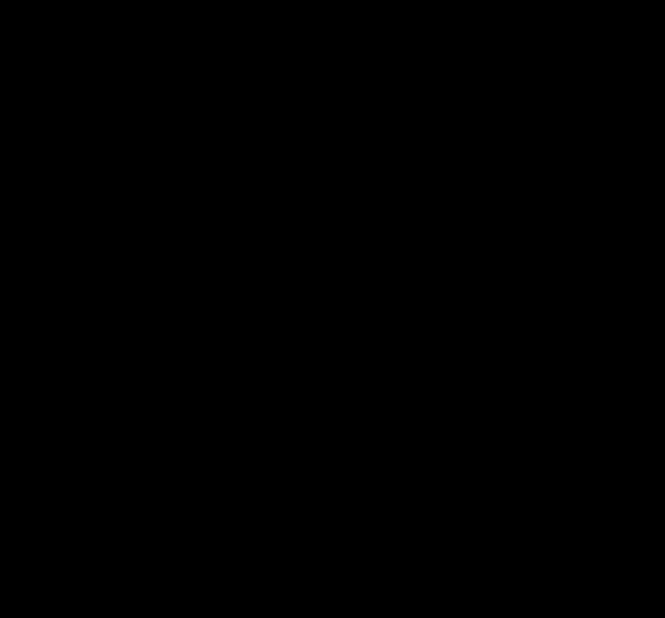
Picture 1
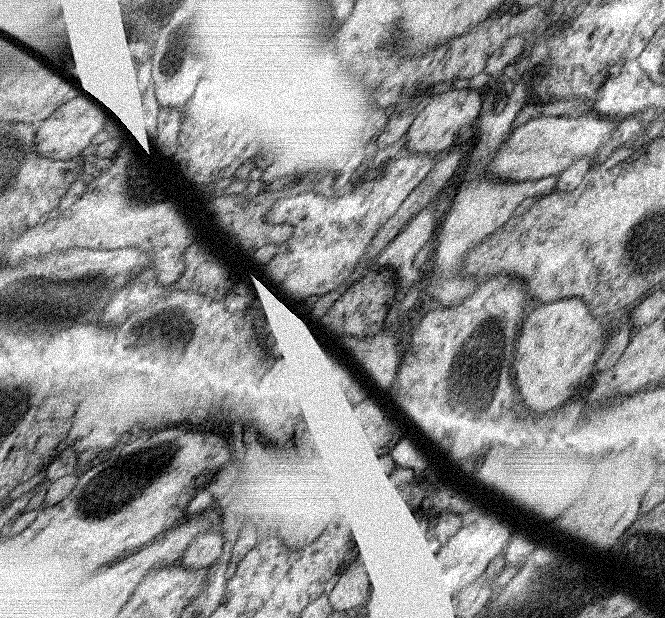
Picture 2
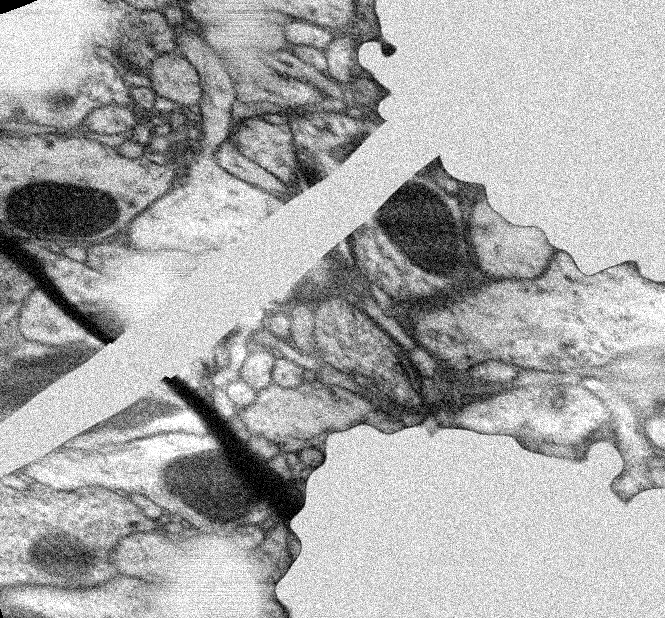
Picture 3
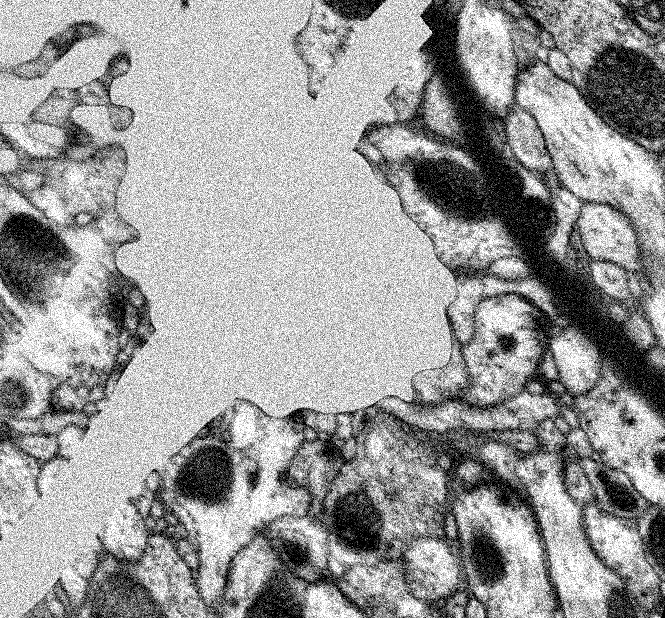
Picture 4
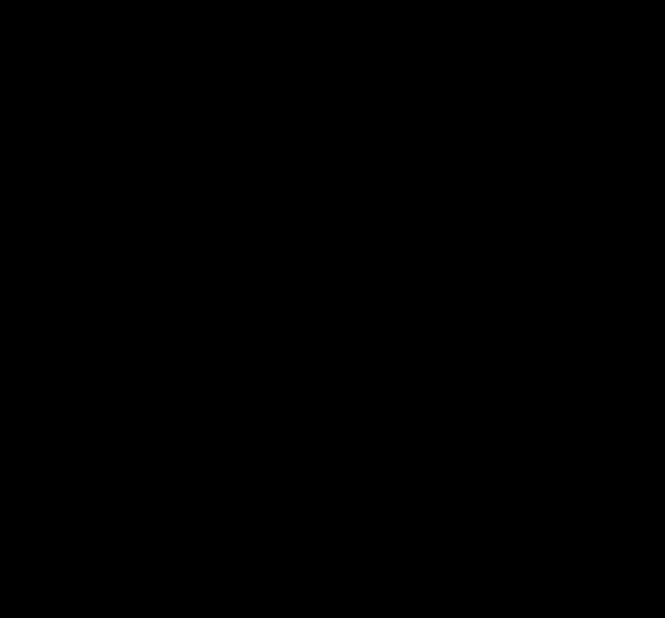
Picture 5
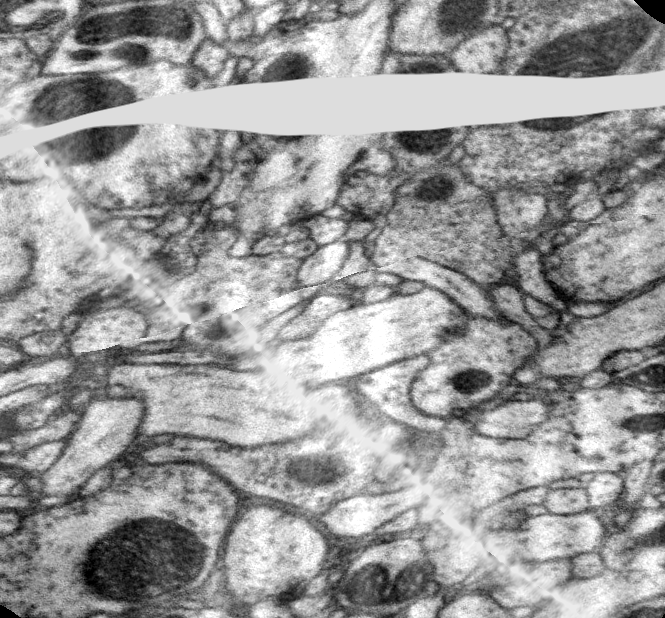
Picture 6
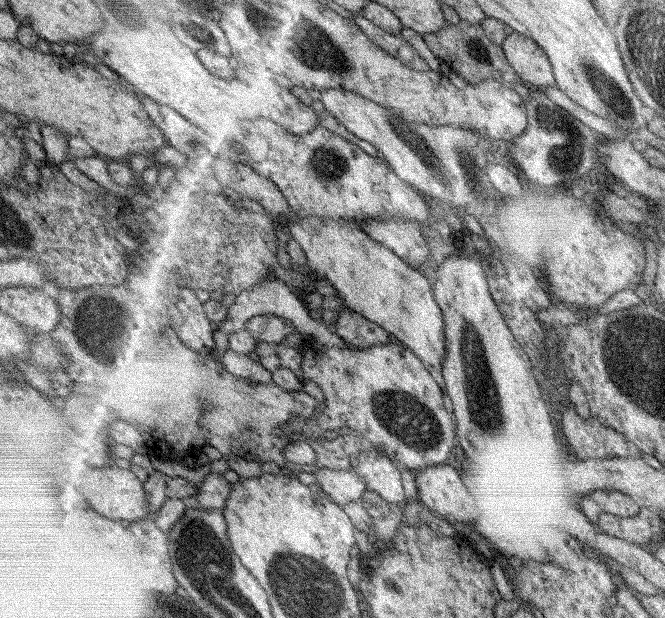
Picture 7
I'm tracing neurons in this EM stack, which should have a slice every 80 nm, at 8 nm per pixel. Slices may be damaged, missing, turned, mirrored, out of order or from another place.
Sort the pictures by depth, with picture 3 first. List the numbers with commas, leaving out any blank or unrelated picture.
3, 2, 4, 6, 7

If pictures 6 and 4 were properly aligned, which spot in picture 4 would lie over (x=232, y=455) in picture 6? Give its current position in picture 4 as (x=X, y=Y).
(x=371, y=137)

